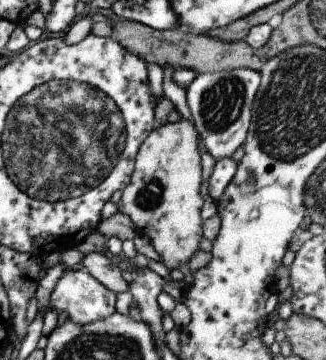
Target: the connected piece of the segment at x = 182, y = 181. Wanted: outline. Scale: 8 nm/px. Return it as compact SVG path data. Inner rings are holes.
M181 115L177 122L159 124L139 147L131 180L122 190L122 197L117 204L119 211L129 215L136 230L144 233L150 240L151 246L157 251L158 261L170 270L170 274L181 264L188 264L200 250L199 244L204 238L204 221L201 217L204 202L201 195L201 154L198 153L197 139L198 132L195 125Z

